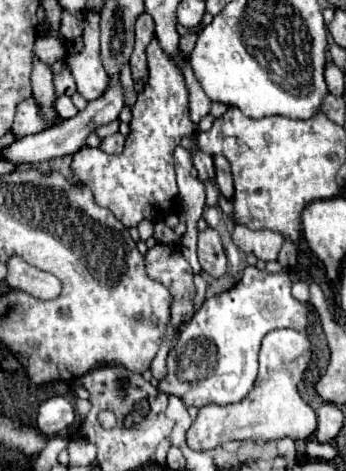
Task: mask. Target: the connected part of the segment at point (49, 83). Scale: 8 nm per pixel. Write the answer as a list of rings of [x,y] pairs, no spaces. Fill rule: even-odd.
[[[33,57],[33,69],[31,69],[31,87],[33,87],[33,99],[41,103],[41,107],[53,107],[53,115],[59,117],[55,109],[57,95],[53,95],[53,73],[47,63],[41,63],[41,59]]]

